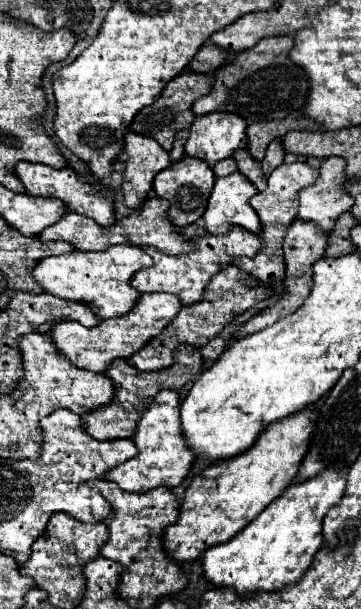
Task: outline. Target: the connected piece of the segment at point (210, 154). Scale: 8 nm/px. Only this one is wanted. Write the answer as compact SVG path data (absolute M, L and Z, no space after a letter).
M208 113L194 119L190 127L190 137L186 141L186 155L206 161L210 167L218 161L230 157L236 149L246 147L246 121L232 113Z

